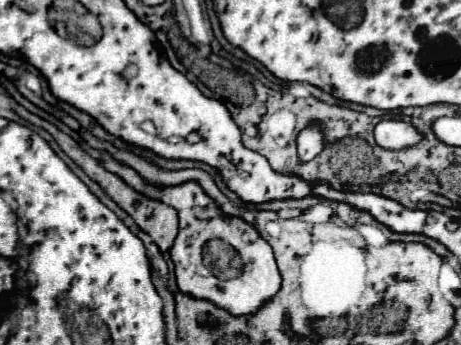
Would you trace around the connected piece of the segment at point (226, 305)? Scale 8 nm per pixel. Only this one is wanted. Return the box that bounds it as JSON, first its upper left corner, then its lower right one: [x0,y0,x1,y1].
[86,144,280,316]

